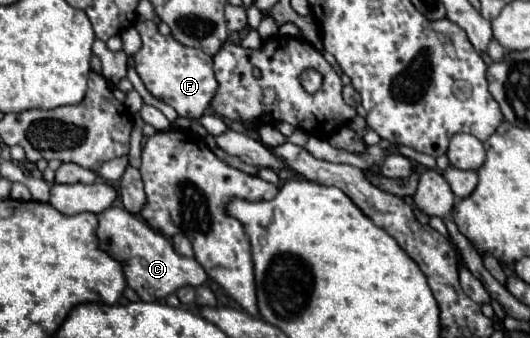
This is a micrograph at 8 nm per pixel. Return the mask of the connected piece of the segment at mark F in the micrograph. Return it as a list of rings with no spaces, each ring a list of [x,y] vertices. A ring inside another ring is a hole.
[[[137,22],[137,32],[141,34],[143,46],[135,54],[135,70],[143,80],[145,88],[165,104],[177,110],[179,118],[201,118],[211,106],[211,100],[217,92],[217,80],[213,74],[213,58],[203,54],[203,50],[183,46],[173,36],[159,34],[155,22]]]

